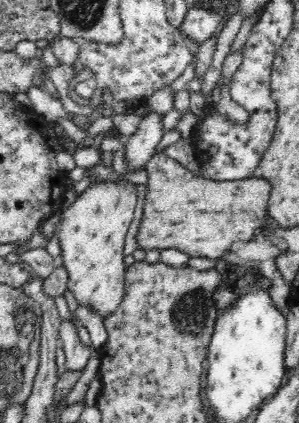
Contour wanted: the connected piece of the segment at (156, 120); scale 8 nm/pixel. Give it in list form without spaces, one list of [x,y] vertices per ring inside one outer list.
[[[149,112],[142,116],[139,129],[128,139],[124,139],[127,172],[145,167],[162,137],[163,116],[159,112]]]

